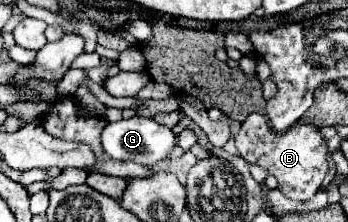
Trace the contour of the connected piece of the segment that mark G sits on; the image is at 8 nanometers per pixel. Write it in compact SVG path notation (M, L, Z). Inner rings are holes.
M135 115L131 119L121 119L117 123L109 123L103 129L101 143L103 143L105 153L109 157L113 157L113 159L133 161L133 163L141 163L141 165L153 167L153 165L169 159L173 149L179 145L179 135L171 127L161 125L155 119L147 119L147 117L137 117Z

